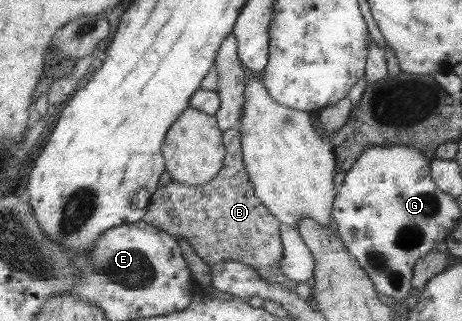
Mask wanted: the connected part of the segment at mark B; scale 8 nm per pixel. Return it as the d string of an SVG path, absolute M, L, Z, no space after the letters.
M240 128L223 131L223 142L227 149L224 167L211 182L199 186L189 186L172 179L169 184L160 186L154 192L143 220L164 230L175 239L186 240L208 266L215 266L228 260L237 261L252 266L264 279L284 284L294 290L296 281L288 279L279 268L279 261L282 259L282 251L284 251L282 239L280 239L281 221L256 195L255 185L251 183L251 177L248 175L243 160Z

